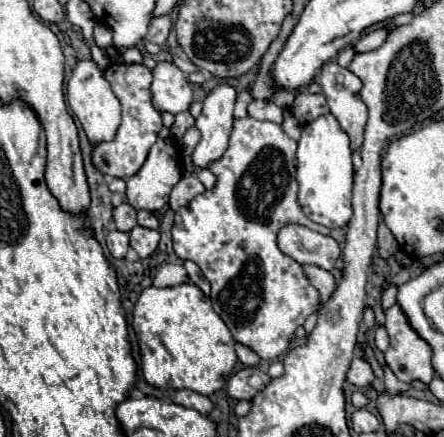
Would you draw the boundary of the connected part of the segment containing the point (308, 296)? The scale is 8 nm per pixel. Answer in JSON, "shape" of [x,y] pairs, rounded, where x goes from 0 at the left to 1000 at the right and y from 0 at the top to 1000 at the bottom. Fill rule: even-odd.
{"shape":[[[565,265],[529,275],[516,339],[493,371],[471,380],[471,389],[489,403],[484,430],[439,449],[439,458],[403,476],[394,485],[394,513],[385,526],[394,581],[408,595],[435,595],[453,613],[457,632],[475,650],[480,709],[502,728],[529,783],[574,801],[592,824],[615,824],[646,805],[664,773],[669,746],[678,746],[718,696],[718,668],[682,632],[678,604],[624,568],[624,526],[651,508],[682,513],[723,535],[741,535],[732,517],[696,503],[669,462],[669,412],[660,375],[664,343],[669,325],[655,320],[628,284],[574,275]]]}

